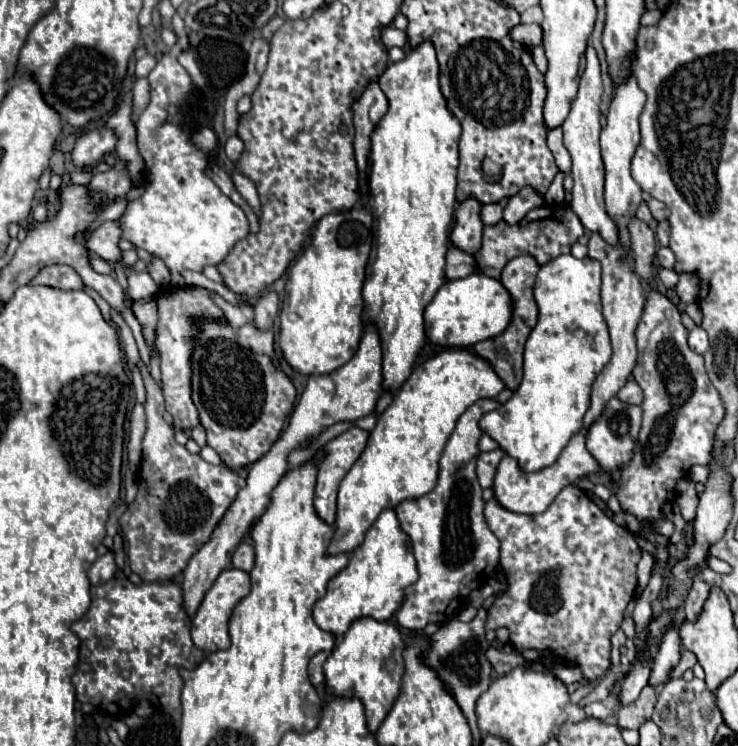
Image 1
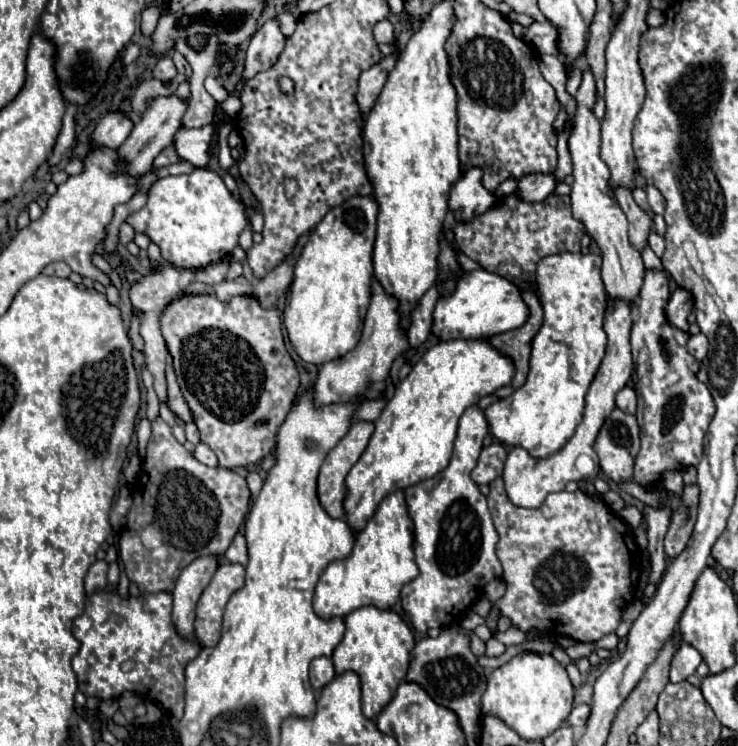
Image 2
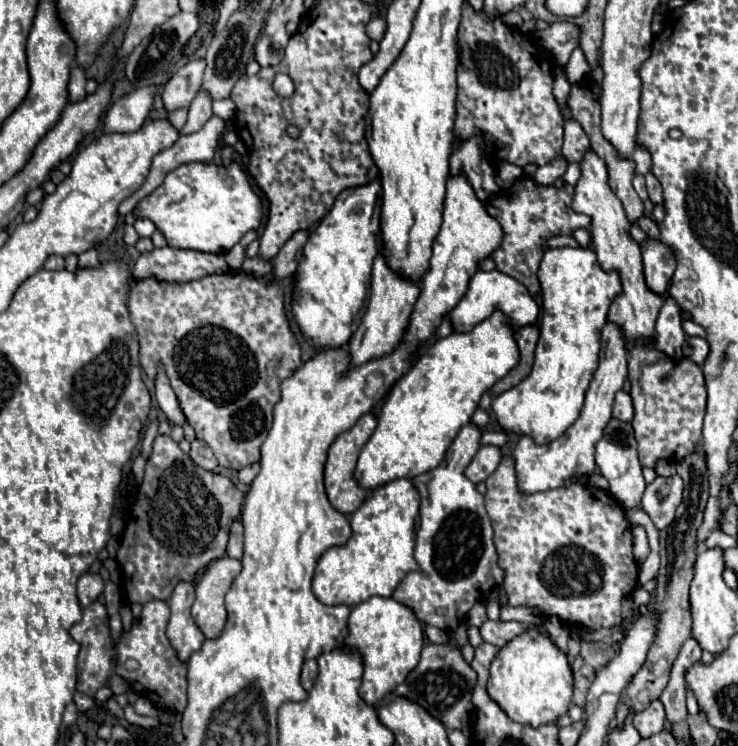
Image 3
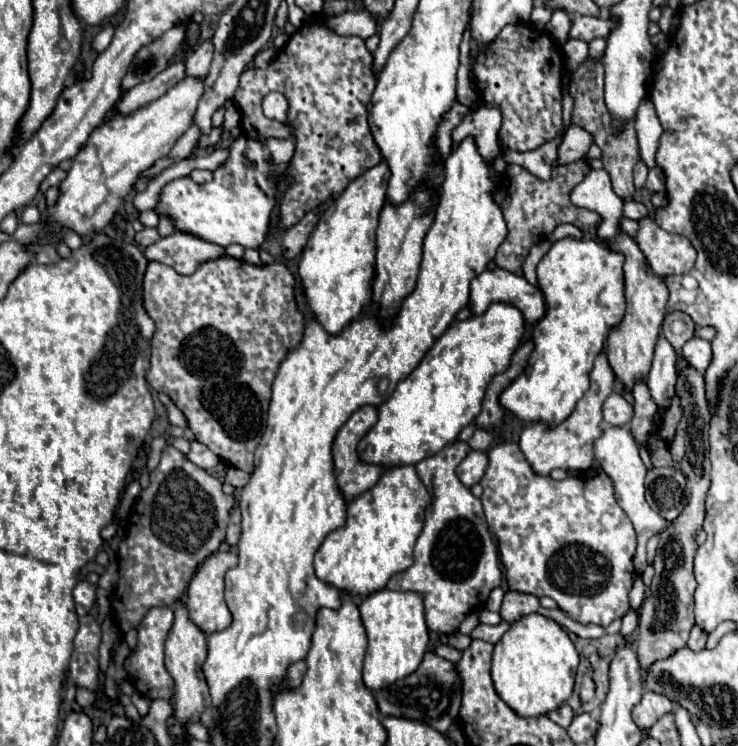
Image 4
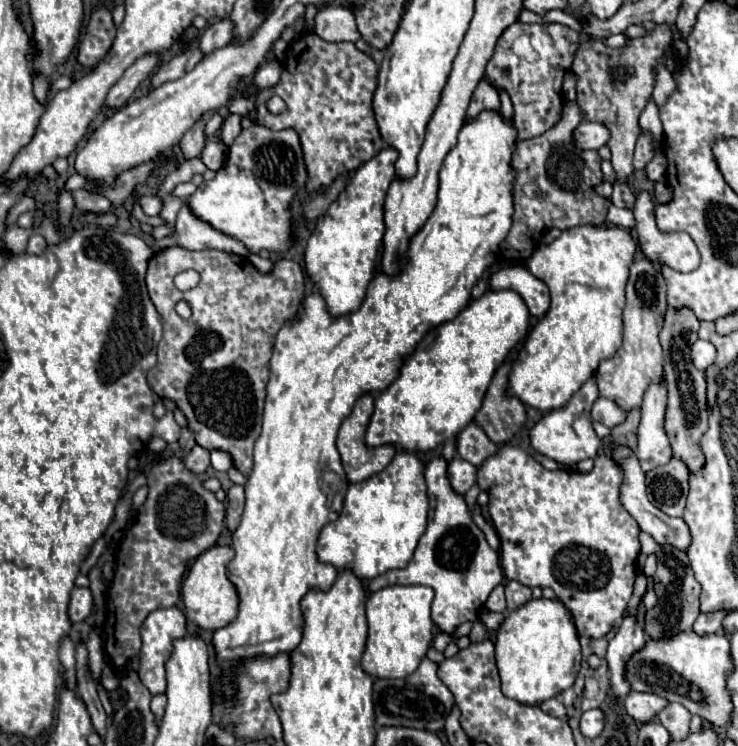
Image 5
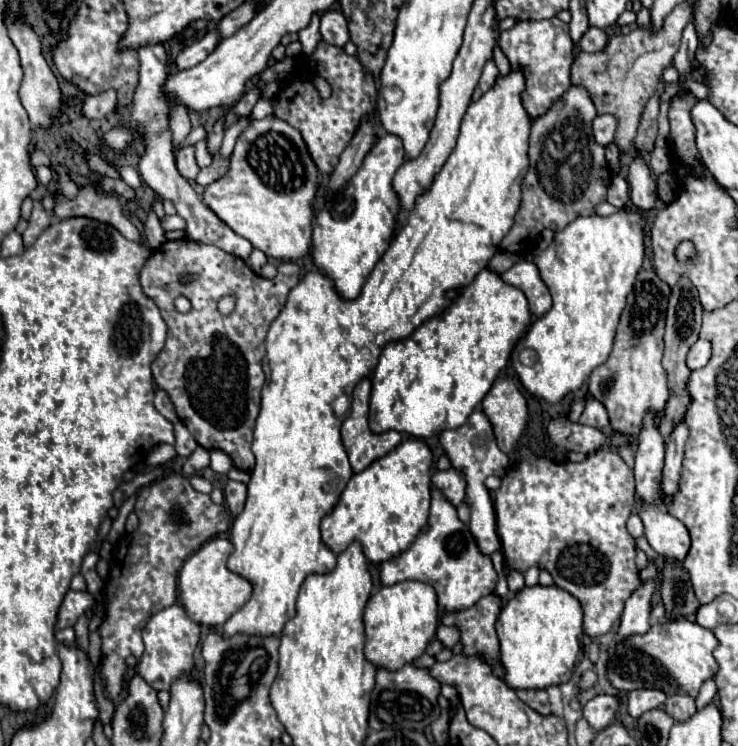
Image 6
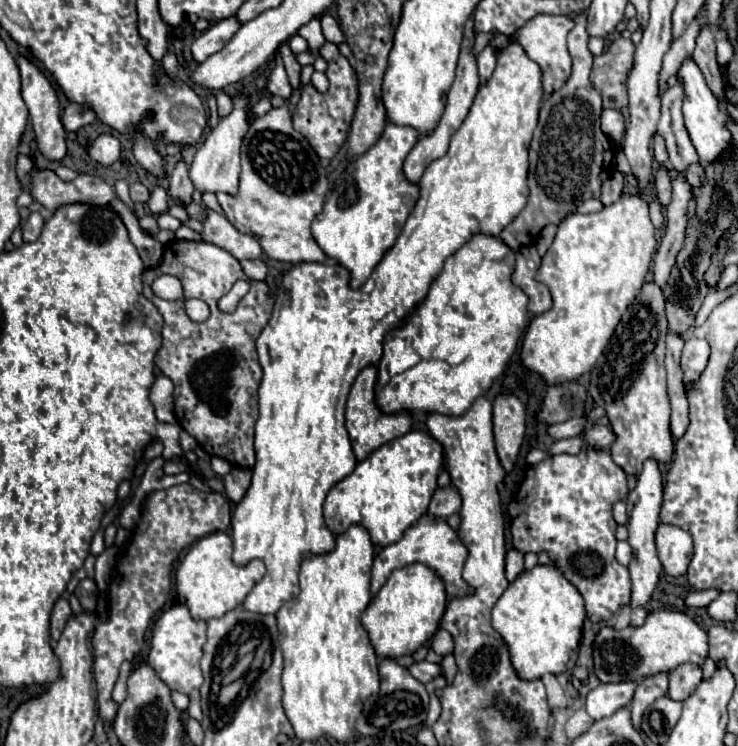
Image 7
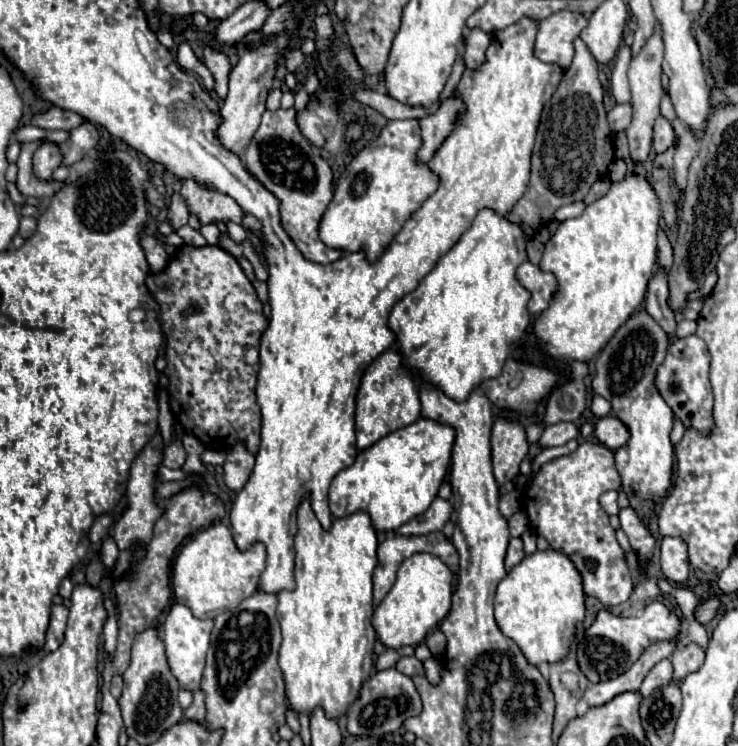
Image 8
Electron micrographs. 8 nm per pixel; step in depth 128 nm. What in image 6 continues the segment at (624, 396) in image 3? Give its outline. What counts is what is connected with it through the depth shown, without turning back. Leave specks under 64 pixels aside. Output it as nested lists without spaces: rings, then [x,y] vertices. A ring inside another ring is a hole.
[[[588,400],[586,402],[586,408],[584,408],[584,414],[580,416],[580,420],[578,420],[580,424],[586,424],[586,426],[594,426],[594,428],[604,428],[604,426],[608,426],[610,422],[608,422],[608,412],[606,412],[606,408],[604,408],[604,404],[600,404],[598,400]]]

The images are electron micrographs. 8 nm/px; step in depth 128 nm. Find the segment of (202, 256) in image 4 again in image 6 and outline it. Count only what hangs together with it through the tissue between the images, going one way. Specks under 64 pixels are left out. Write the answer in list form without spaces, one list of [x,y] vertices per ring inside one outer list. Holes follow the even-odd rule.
[[[156,44],[156,46],[140,48],[138,58],[140,58],[140,78],[138,78],[138,86],[136,86],[136,92],[134,92],[132,122],[136,122],[138,130],[142,132],[142,142],[146,146],[146,152],[140,158],[140,166],[138,166],[138,172],[140,172],[142,180],[158,196],[174,202],[178,216],[182,216],[186,220],[186,236],[190,240],[196,240],[196,242],[202,242],[202,244],[214,244],[214,246],[222,248],[224,252],[230,252],[230,254],[246,260],[252,252],[252,244],[246,238],[232,232],[202,202],[202,198],[194,192],[194,188],[176,170],[176,162],[174,162],[174,154],[172,154],[172,132],[170,132],[170,126],[168,126],[168,104],[166,104],[166,100],[162,96],[162,90],[160,90],[162,84],[166,82],[166,50],[164,50],[164,46]]]

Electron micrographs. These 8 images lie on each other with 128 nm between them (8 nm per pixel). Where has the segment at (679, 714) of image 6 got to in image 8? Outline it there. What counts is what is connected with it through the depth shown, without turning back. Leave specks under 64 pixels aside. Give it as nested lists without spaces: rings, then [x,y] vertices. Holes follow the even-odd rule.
[[[698,644],[680,646],[676,652],[672,652],[670,660],[674,664],[674,682],[682,682],[684,676],[696,672],[696,668],[704,664],[704,650]]]

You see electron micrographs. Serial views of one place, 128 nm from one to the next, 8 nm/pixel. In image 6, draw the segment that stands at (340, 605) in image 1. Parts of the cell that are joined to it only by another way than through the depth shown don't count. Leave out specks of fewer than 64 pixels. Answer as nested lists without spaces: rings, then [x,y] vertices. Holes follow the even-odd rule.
[[[406,438],[390,454],[350,478],[346,490],[340,496],[340,502],[322,520],[322,542],[334,554],[344,552],[344,548],[348,548],[352,542],[358,542],[370,564],[394,560],[412,546],[414,538],[428,520],[430,468],[432,452],[428,446],[422,440]]]

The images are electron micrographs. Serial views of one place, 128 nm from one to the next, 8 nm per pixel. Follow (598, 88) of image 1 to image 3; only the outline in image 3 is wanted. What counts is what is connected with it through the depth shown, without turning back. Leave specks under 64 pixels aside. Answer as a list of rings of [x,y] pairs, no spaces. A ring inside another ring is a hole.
[[[590,148],[586,150],[584,158],[580,160],[580,180],[574,186],[574,212],[586,214],[592,218],[592,244],[594,252],[598,256],[598,264],[606,272],[618,272],[622,282],[622,294],[618,294],[608,310],[608,320],[622,326],[624,336],[630,344],[634,344],[638,338],[650,338],[654,332],[656,316],[664,304],[664,298],[648,290],[644,282],[642,272],[642,250],[640,244],[630,236],[630,222],[626,218],[626,212],[618,200],[618,196],[608,186],[608,170],[602,158],[596,156],[596,152]]]

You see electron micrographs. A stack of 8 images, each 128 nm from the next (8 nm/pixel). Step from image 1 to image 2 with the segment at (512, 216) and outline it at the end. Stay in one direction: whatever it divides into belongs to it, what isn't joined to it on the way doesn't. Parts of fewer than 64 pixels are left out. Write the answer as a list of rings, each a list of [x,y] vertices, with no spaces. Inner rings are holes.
[[[528,174],[522,180],[518,180],[516,194],[520,196],[520,200],[540,202],[554,192],[554,186],[556,182],[552,174]]]

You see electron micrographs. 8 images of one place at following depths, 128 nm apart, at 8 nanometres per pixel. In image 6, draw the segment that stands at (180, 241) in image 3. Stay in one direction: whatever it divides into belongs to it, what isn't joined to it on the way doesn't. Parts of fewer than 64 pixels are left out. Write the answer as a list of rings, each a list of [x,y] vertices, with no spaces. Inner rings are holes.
[[[274,116],[252,120],[238,136],[230,170],[206,186],[204,204],[238,236],[252,242],[266,256],[296,260],[308,254],[312,238],[312,200],[318,168],[296,128]]]

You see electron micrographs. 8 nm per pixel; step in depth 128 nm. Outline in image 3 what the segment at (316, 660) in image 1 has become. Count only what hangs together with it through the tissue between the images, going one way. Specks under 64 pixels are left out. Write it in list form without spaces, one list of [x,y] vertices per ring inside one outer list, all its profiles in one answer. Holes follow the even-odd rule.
[[[306,660],[304,668],[302,668],[302,686],[306,690],[310,690],[316,676],[318,676],[318,664],[316,664],[316,660]]]

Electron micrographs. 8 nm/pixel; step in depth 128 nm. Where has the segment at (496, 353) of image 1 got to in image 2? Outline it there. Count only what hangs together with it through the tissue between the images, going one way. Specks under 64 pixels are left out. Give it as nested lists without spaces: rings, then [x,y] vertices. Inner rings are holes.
[[[522,290],[522,298],[530,310],[530,316],[528,320],[516,328],[516,330],[510,330],[510,332],[502,332],[502,334],[496,334],[496,336],[490,336],[488,342],[492,344],[492,348],[496,348],[502,356],[510,358],[514,368],[516,368],[516,374],[512,378],[512,382],[508,384],[508,390],[514,392],[516,388],[520,388],[528,376],[528,362],[530,362],[530,344],[532,344],[532,338],[536,336],[540,324],[542,324],[542,306],[540,306],[540,300],[538,300],[538,294],[532,290]]]

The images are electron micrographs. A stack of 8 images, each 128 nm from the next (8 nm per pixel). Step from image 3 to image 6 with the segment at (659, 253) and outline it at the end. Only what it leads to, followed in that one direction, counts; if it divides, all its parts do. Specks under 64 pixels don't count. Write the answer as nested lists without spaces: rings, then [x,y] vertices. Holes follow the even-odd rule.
[[[636,156],[628,168],[628,184],[630,184],[630,200],[634,202],[636,210],[638,212],[652,210],[656,202],[656,182],[642,156]],[[684,240],[684,242],[680,242],[680,244],[676,246],[676,258],[678,258],[680,262],[686,262],[686,260],[690,260],[690,258],[694,258],[694,256],[696,256],[696,248],[694,248],[692,242]]]

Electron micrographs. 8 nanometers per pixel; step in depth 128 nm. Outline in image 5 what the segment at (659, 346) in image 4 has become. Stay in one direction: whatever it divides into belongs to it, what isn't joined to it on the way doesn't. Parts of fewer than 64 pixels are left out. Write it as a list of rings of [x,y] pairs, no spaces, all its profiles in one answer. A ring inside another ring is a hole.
[[[666,380],[654,382],[644,392],[642,402],[642,422],[638,426],[638,450],[636,456],[644,472],[662,466],[672,458],[672,450],[664,432],[664,412],[666,412]]]

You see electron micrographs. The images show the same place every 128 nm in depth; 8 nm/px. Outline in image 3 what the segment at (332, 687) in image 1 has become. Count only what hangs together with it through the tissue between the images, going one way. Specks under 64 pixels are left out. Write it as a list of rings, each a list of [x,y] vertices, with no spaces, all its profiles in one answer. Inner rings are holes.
[[[374,596],[352,608],[348,618],[348,632],[344,636],[344,648],[362,656],[362,700],[370,706],[378,706],[378,702],[386,700],[396,690],[396,686],[404,682],[406,676],[416,668],[424,648],[424,630],[408,606],[396,602],[394,598]]]

